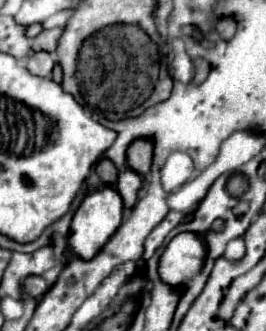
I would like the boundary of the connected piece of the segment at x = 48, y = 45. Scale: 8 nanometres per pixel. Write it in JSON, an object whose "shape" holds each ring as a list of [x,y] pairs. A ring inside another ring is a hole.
{"shape":[[[64,28],[44,30],[42,34],[38,34],[38,36],[34,38],[32,50],[34,50],[34,52],[40,52],[40,50],[44,50],[44,52],[54,52],[54,50],[56,50],[56,44],[58,44],[58,38],[60,38],[62,32],[64,32]]]}

